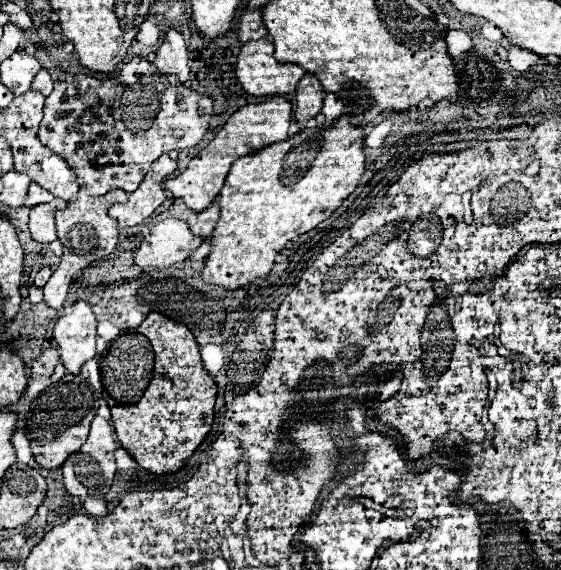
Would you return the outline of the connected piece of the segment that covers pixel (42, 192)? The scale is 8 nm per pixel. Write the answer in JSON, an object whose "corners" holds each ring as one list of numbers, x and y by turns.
{"corners":[[35,182,29,186,29,192,27,192,27,200,25,200,25,206,27,208,33,208,37,204,43,204,43,202,51,202,53,200,53,194,49,194,45,188,37,186]]}

